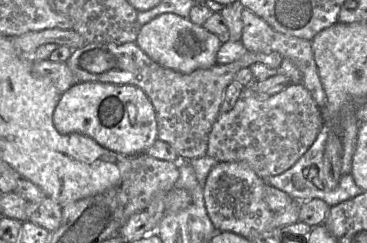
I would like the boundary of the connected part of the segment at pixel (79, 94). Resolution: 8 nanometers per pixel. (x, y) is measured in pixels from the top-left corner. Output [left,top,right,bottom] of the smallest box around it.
[53,83,158,158]

